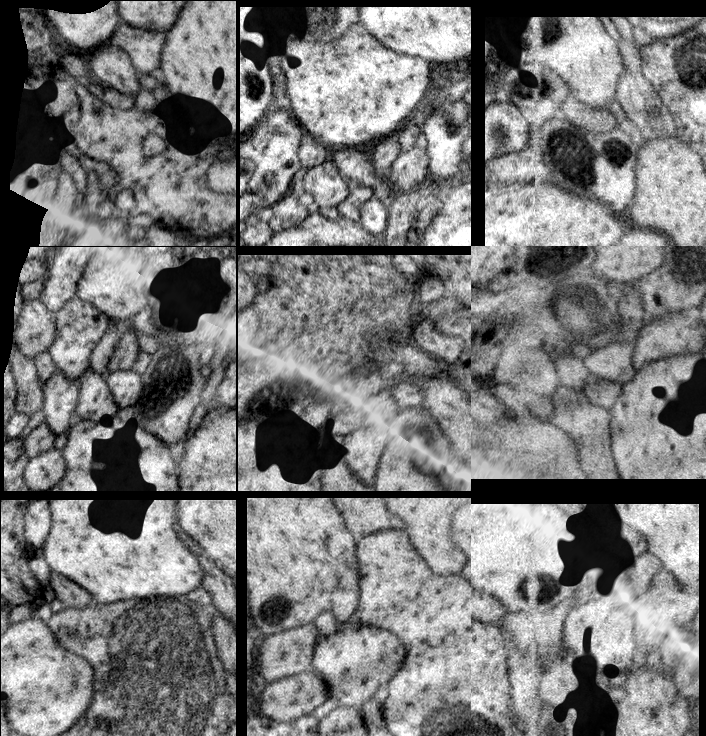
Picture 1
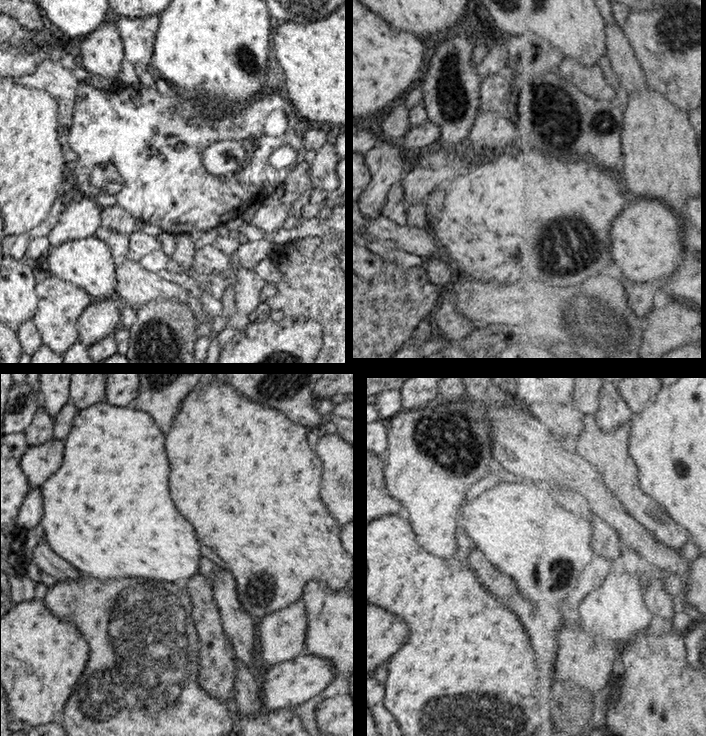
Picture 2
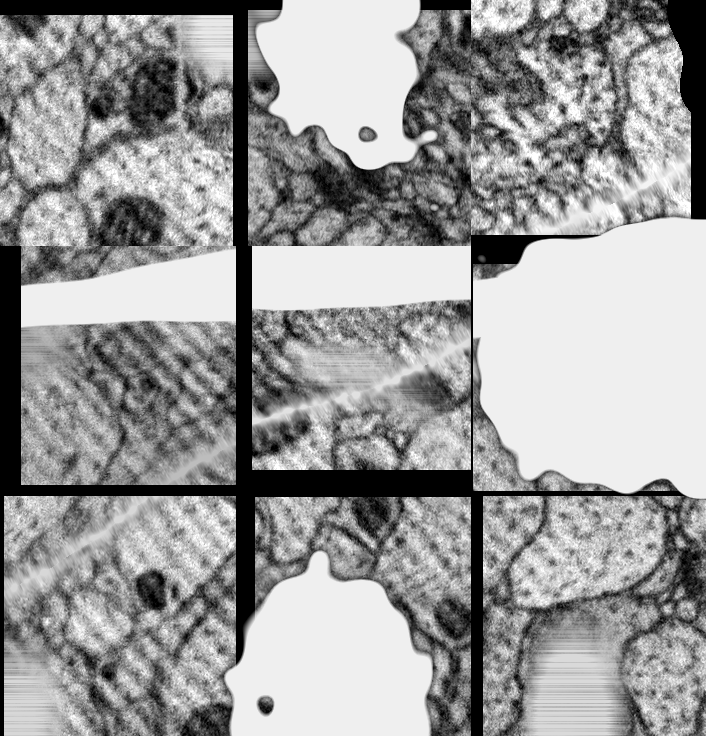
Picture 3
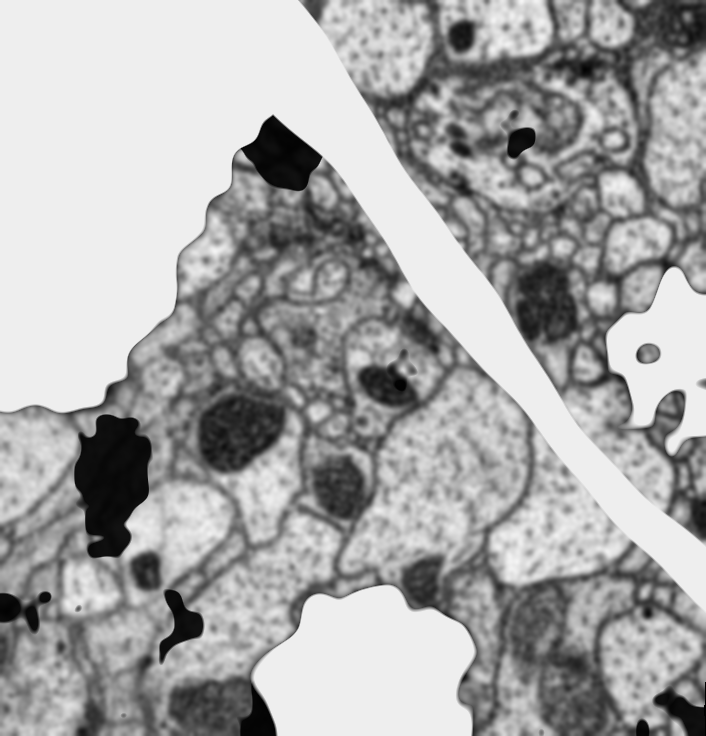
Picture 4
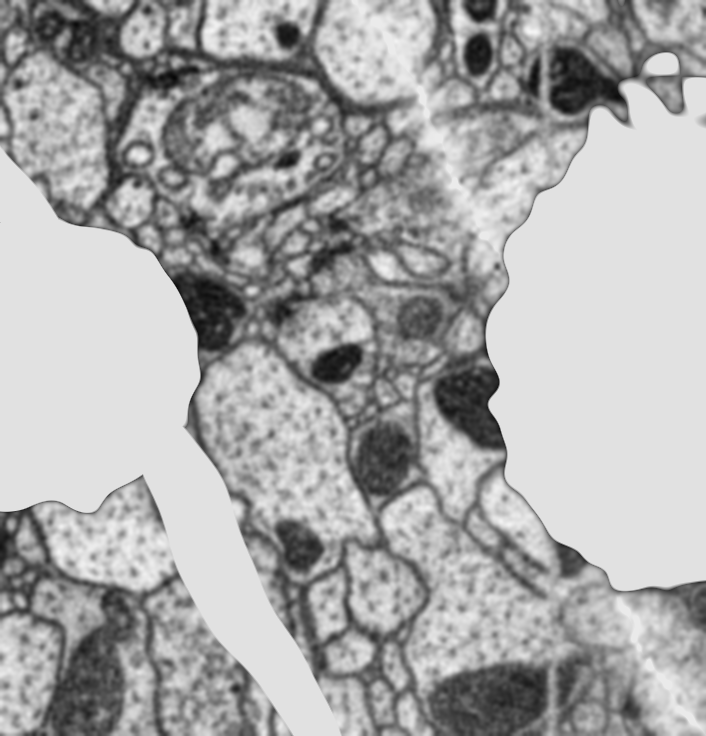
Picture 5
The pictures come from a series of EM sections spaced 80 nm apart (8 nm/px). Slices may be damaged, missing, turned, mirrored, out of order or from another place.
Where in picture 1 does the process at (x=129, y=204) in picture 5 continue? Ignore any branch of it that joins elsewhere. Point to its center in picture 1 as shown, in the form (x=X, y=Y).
(x=68, y=264)

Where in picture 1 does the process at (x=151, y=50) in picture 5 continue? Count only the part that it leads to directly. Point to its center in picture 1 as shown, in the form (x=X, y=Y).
(x=112, y=66)

